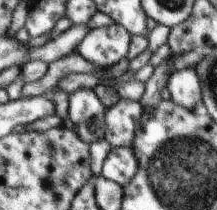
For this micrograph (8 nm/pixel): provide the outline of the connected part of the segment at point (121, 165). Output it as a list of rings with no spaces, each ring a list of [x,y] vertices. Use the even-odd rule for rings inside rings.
[[[112,148],[104,160],[101,175],[124,187],[136,175],[138,166],[133,148]]]

